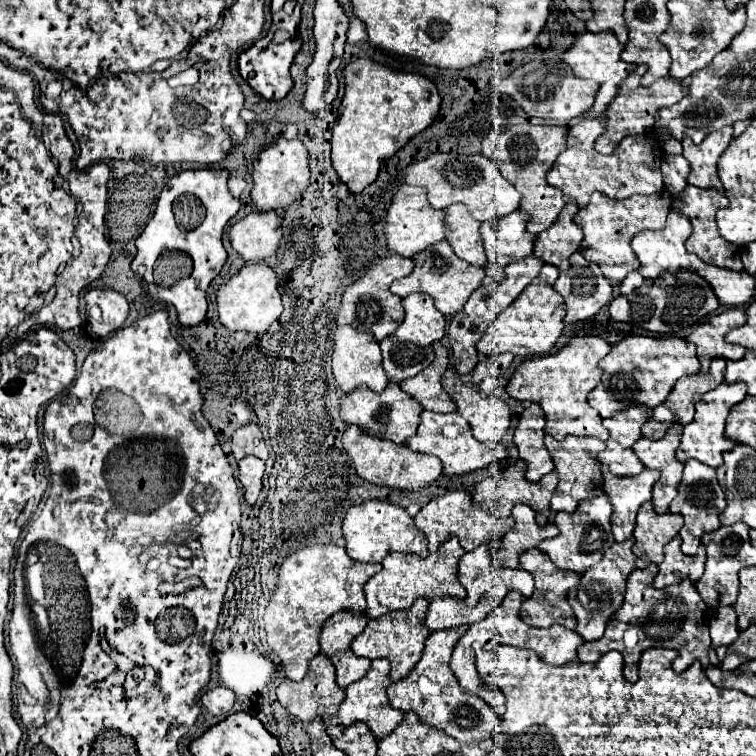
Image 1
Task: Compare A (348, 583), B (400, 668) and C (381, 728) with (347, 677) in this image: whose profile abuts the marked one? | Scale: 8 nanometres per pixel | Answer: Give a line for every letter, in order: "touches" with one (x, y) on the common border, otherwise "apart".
A: touches (330, 616)
B: touches (354, 639)
C: touches (362, 677)

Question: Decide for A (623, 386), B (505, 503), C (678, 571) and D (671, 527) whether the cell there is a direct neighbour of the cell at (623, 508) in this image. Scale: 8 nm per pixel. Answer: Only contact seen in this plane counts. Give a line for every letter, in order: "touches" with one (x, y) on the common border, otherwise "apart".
A: apart
B: apart
C: apart
D: touches (637, 514)

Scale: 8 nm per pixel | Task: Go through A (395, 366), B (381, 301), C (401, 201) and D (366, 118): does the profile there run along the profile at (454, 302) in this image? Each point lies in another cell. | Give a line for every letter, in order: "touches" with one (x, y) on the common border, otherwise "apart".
A: touches (430, 296)
B: touches (399, 278)
C: touches (428, 246)
D: apart

